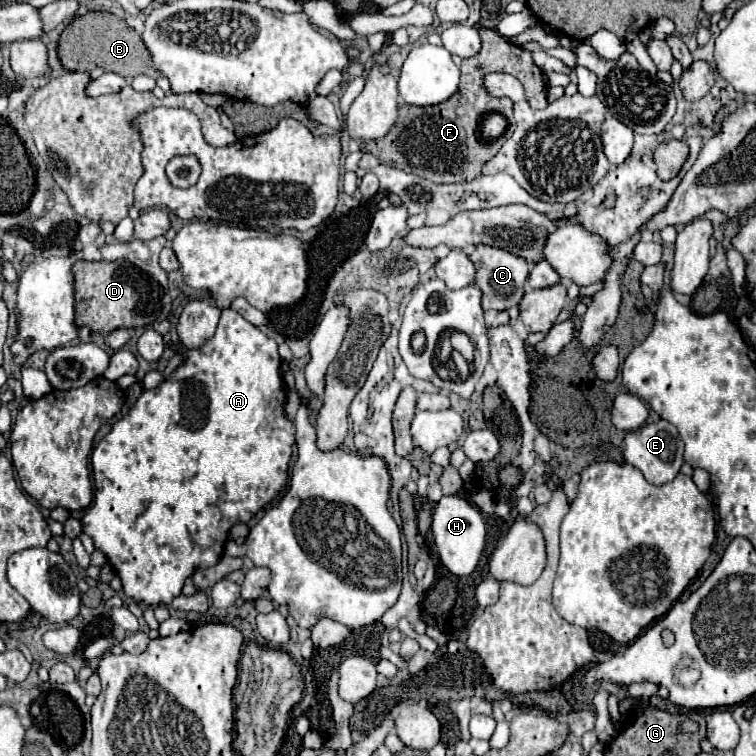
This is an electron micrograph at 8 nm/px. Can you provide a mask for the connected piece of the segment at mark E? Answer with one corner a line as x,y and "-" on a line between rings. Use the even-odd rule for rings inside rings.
661,419
657,423
649,423
635,431
629,431
623,439
623,457
625,457
625,463
637,467
649,483
663,485
673,481
673,477
679,473
683,465
683,441
677,433
677,427

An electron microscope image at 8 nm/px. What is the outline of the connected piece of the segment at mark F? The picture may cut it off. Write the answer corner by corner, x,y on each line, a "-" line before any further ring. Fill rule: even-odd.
481,29
481,39
483,39
483,49
475,55
475,57
469,57
469,59
463,59
461,63
461,85
459,85
459,91
439,103
439,105
431,105
431,107
413,107
413,105
407,105
407,103
401,103
399,105
399,119
395,121
393,129
389,129
389,133
383,137
383,139
377,139
377,141
369,141
363,151
369,151
373,153
381,163
387,163
395,169
401,169
401,171
407,171
407,173
413,173
413,175
419,175
419,177
425,177
429,181
435,181
435,183
461,183
461,181
469,181
469,179
475,179
481,175
481,167
485,161
489,161
501,147
501,143
505,139
509,139
509,133
513,133
513,119
507,117
507,129
505,133
495,139
495,141
481,141
481,135
479,135
479,121
485,113
501,113
505,111
505,107
491,107
489,101
487,101
487,93
485,93
485,87
483,87
483,75
489,73
489,71
503,71
503,73
511,73
515,75
523,87
525,87
525,93
527,93
527,101
533,109
545,109
549,105
547,101
547,83
545,83
545,75
543,71
535,65
533,57
529,51
525,51
523,47
517,47
513,43
509,43
509,39
505,39
503,35
499,35
497,31
493,29

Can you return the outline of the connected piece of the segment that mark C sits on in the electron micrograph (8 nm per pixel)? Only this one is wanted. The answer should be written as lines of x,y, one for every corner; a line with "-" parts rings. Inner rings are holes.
477,245
475,251
469,255
469,259
475,263
477,275
475,285
483,291
483,309
495,309
495,311
507,311
513,305
519,305
523,293
525,293
525,281
529,277
529,263
521,257
515,257
503,249
495,249
489,245

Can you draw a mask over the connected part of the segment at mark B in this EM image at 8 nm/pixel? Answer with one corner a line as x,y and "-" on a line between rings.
103,11
85,13
67,25
59,41
59,57
71,71
91,71
91,67
97,65
125,77
149,75
157,79
163,75
159,69
153,69
153,59
149,57
149,49
145,49
141,35
131,29
125,19

